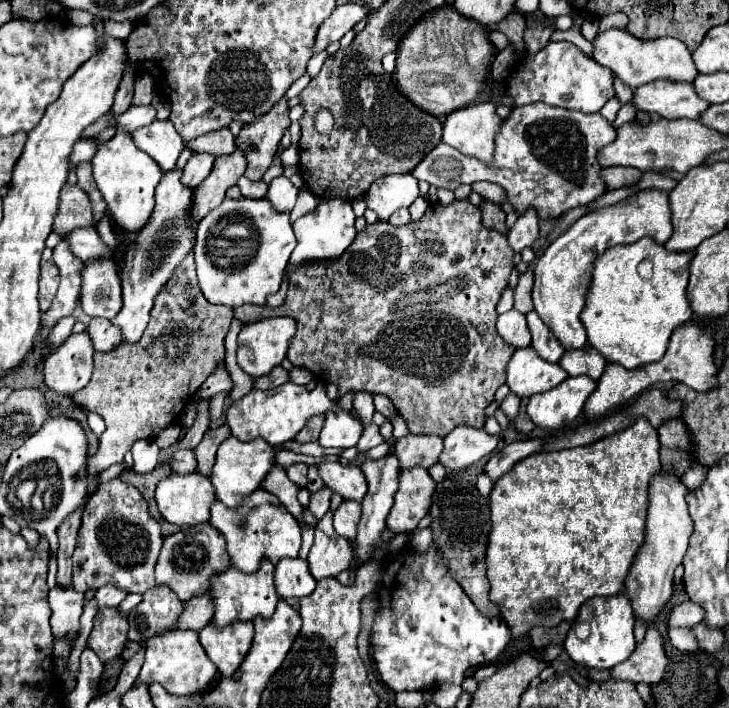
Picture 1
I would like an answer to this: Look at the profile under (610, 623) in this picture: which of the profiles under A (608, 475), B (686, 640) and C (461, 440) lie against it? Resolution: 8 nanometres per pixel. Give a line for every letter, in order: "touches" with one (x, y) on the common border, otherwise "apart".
A: touches (594, 597)
B: apart
C: apart

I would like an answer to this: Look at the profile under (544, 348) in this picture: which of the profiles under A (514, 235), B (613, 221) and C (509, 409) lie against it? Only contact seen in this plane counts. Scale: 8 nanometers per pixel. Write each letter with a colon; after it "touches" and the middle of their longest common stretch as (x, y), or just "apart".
A: apart
B: touches (549, 329)
C: apart

